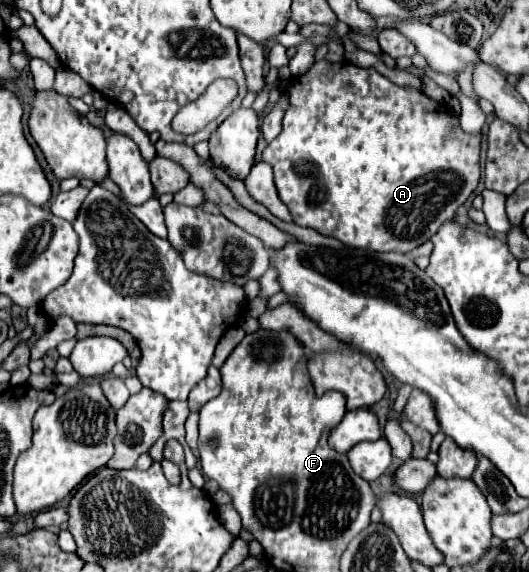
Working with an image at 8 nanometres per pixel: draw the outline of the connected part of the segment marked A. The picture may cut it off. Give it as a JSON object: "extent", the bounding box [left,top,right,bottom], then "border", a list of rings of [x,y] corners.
{"extent":[262,61,480,253],"border":[[[316,61],[304,75],[292,81],[290,85],[290,107],[284,115],[284,127],[282,133],[268,143],[268,147],[262,151],[262,159],[274,167],[274,183],[278,189],[280,199],[286,207],[290,207],[290,215],[296,225],[310,227],[320,231],[322,235],[334,237],[350,247],[362,247],[372,251],[398,251],[408,253],[416,249],[418,245],[426,243],[442,223],[454,219],[458,207],[474,193],[474,189],[480,183],[480,133],[466,133],[462,131],[456,117],[452,117],[450,109],[444,103],[438,103],[430,97],[426,97],[422,91],[412,87],[400,87],[392,83],[388,77],[380,75],[374,69],[356,67],[350,63],[334,65],[330,69],[330,63]]]}

